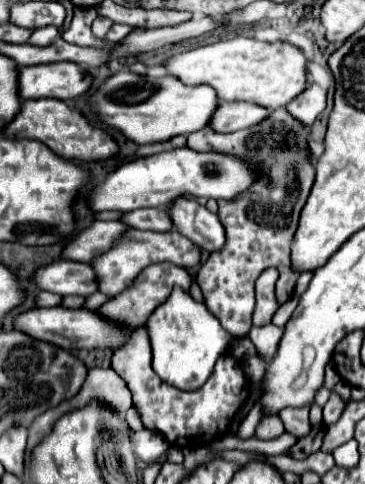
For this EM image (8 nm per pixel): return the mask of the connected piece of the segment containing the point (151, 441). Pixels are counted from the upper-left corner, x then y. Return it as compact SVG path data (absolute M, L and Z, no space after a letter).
M144 429L144 431L136 433L136 455L142 461L154 463L166 453L166 449L168 449L168 445L166 445L162 435L152 433L150 429Z

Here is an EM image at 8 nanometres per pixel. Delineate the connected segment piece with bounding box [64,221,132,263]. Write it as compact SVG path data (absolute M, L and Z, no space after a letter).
M94 221L88 229L76 233L72 241L68 241L64 249L64 257L80 263L90 263L98 255L104 255L112 249L120 237L132 227L122 221Z

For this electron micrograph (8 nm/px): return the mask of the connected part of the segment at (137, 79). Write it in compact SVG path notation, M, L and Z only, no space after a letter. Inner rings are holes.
M132 71L112 75L94 91L92 103L106 125L120 129L128 139L140 145L168 141L176 135L190 135L204 129L220 105L216 91L206 83L186 85L174 75L154 77L136 75Z

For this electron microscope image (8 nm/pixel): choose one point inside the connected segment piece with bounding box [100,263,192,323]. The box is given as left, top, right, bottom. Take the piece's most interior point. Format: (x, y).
(153, 288)

